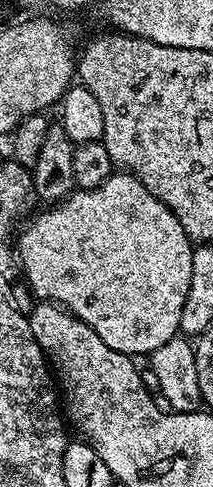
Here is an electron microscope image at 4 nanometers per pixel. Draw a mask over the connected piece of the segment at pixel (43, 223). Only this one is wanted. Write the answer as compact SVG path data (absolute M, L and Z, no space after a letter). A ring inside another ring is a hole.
M129 173L109 175L103 183L96 185L96 189L88 189L87 191L75 189L61 203L47 206L42 210L46 211L40 212L34 220L31 218L16 235L16 263L17 266L18 263L22 266L22 275L26 278L27 283L25 286L35 300L57 303L59 307L66 308L77 319L84 321L84 325L88 325L96 333L96 337L100 341L104 341L104 345L108 345L108 349L116 349L122 355L149 356L151 351L160 349L160 345L164 345L164 341L173 339L179 334L180 309L184 309L184 297L188 297L188 281L192 281L194 247L192 240L184 233L180 221L176 221L174 214L160 200L152 197L152 193L148 193L148 189L144 189L144 185L137 177Z

